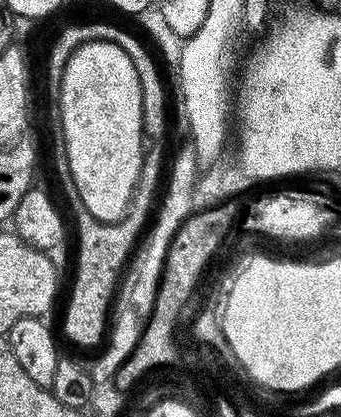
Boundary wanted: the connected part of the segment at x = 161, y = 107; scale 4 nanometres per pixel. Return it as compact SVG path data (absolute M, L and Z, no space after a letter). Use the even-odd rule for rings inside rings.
M112 22L109 28L86 28L86 32L98 32L98 40L107 40L120 46L120 50L128 54L132 66L136 66L136 78L140 80L142 130L149 148L142 162L140 178L128 202L128 210L117 222L100 222L92 218L92 214L88 214L81 202L75 203L72 228L73 231L74 228L78 231L78 265L74 268L74 285L70 288L70 301L66 304L66 321L63 322L62 328L66 331L67 338L82 348L90 348L98 343L101 345L107 335L108 313L111 311L112 301L120 283L120 273L135 251L136 241L143 235L151 219L152 209L160 192L160 181L164 176L161 144L166 136L166 92L162 89L162 76L158 73L159 61L154 61L149 50L132 33L125 32L118 22Z

